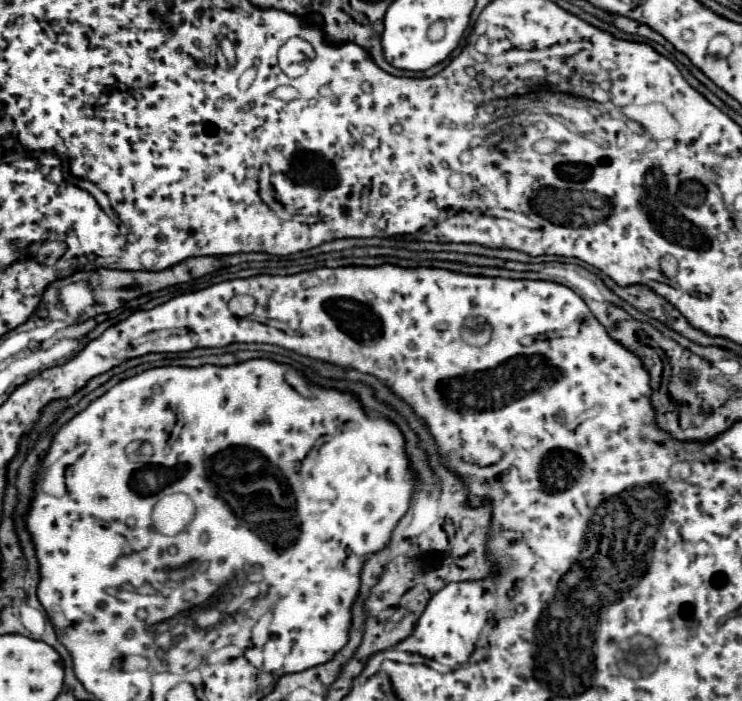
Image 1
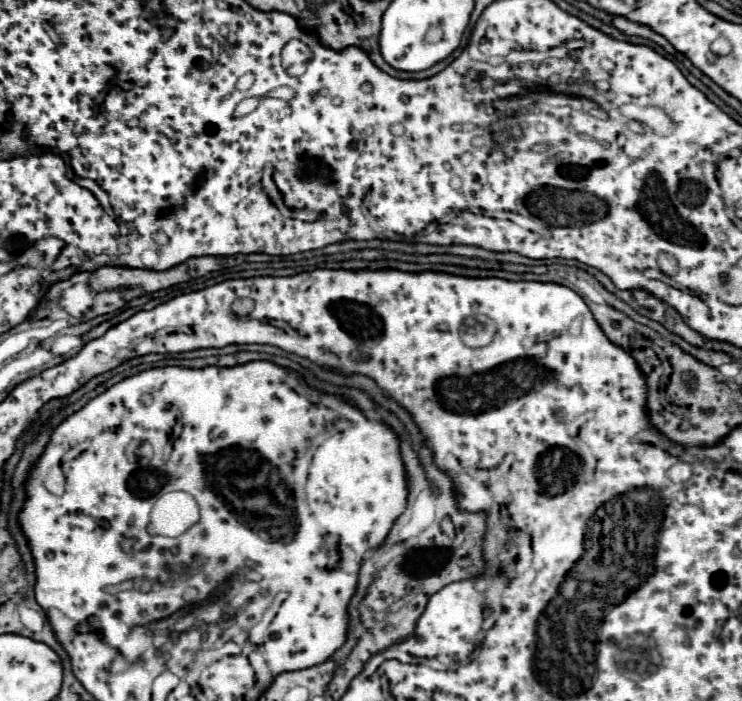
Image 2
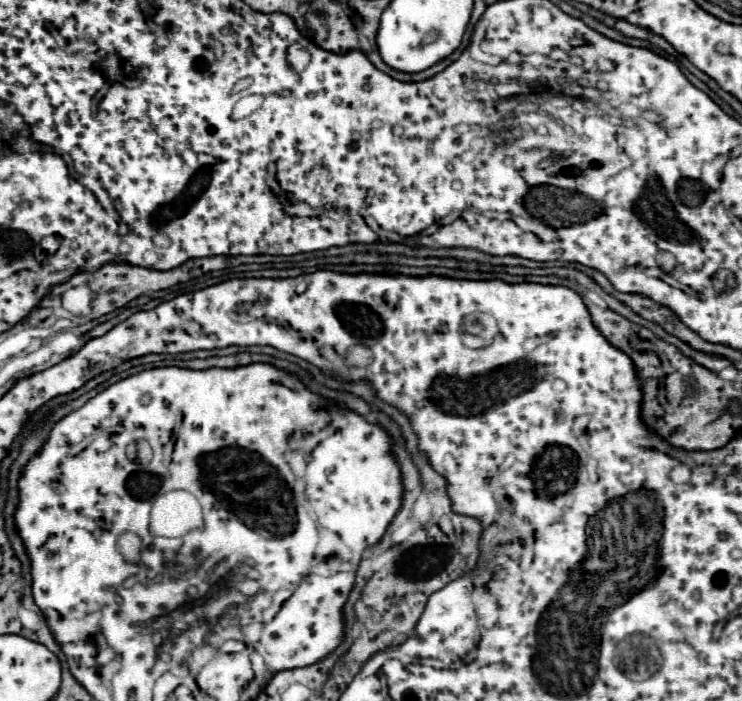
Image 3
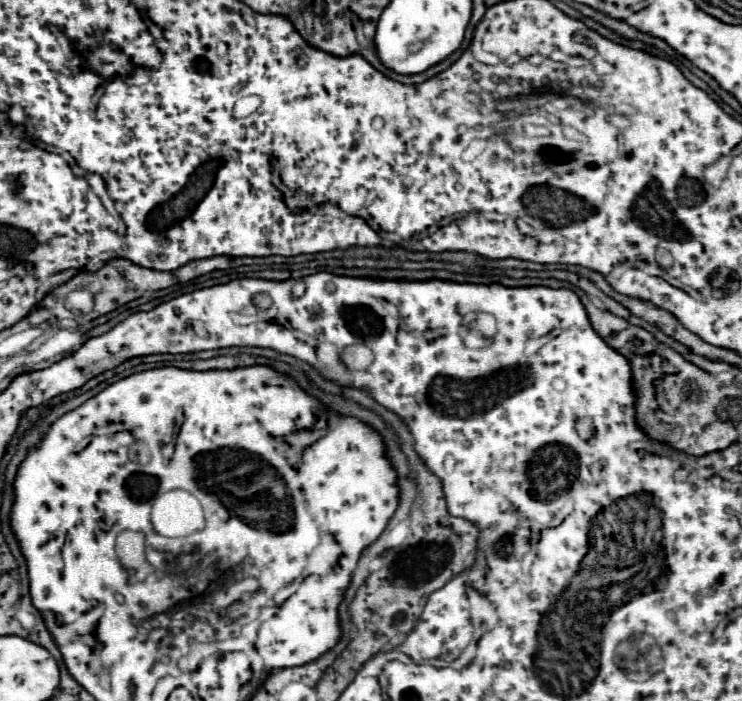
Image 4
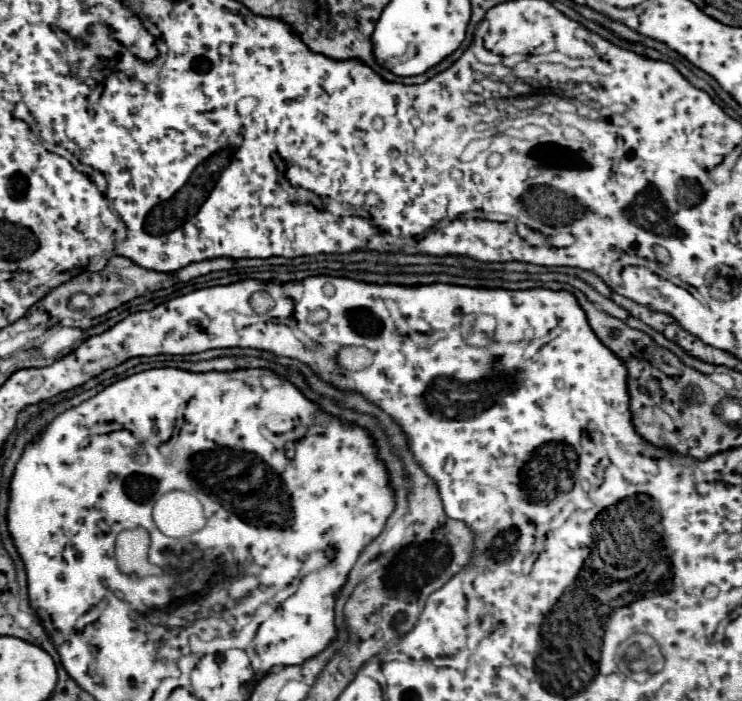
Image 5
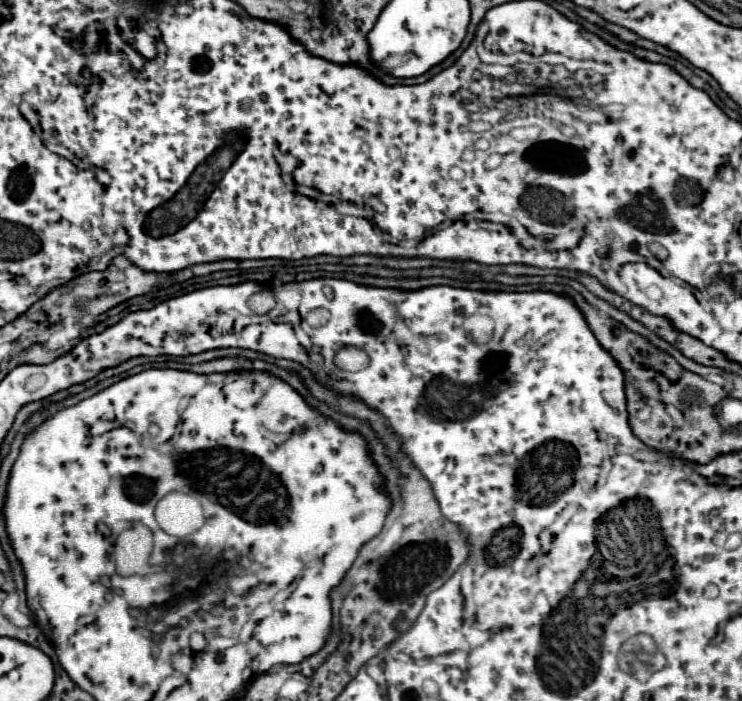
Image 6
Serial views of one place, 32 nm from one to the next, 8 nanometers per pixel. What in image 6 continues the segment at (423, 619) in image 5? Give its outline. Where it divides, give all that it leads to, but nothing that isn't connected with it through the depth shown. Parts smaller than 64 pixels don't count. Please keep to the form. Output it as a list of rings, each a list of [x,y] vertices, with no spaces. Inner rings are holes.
[[[454,576],[427,597],[426,606],[420,612],[416,624],[412,626],[412,632],[410,628],[396,640],[398,650],[414,659],[436,656],[436,654],[442,654],[442,652],[452,652],[456,648],[464,650],[460,606],[465,606],[465,603],[462,603],[462,594],[460,594],[460,578]]]

